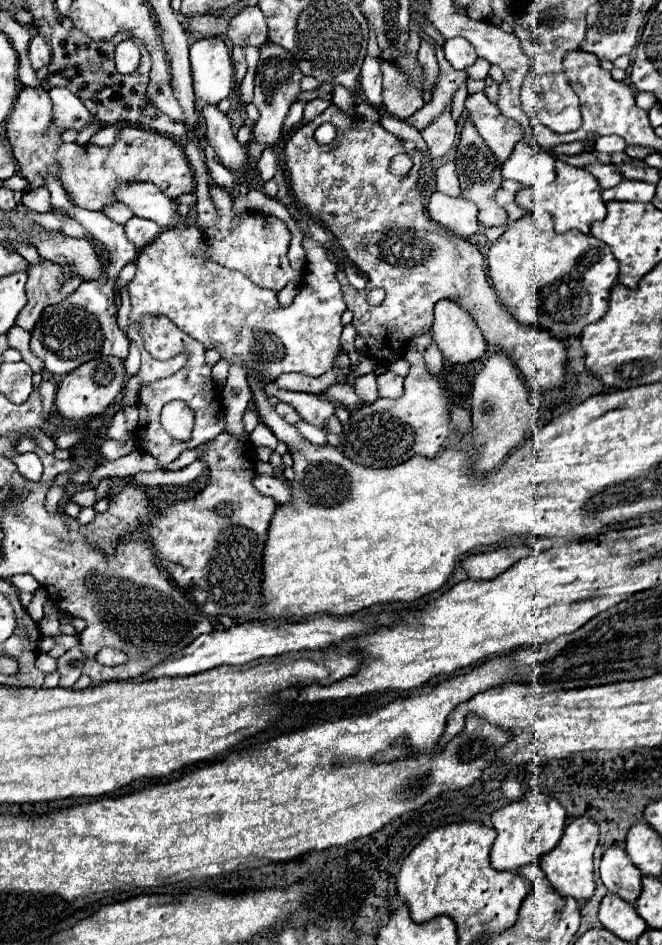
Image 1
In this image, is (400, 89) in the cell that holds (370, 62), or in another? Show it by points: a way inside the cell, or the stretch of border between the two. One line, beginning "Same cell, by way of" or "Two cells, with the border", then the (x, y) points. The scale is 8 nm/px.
Two cells, with the border (381, 61), (381, 69), (383, 74), (382, 100), (384, 112)

